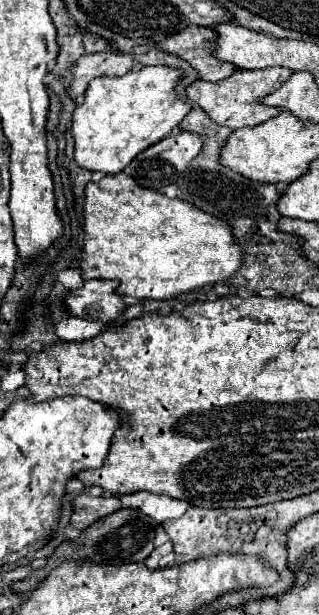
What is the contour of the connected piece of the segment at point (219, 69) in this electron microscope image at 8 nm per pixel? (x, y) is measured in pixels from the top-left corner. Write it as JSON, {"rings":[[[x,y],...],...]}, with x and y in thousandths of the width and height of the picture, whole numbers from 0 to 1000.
{"rings":[[[596,41],[577,50],[558,50],[514,67],[495,70],[495,76],[514,86],[558,89],[564,96],[589,99],[602,112],[614,112],[621,125],[639,132],[690,132],[727,122],[734,106],[708,99],[683,99],[658,89],[665,63],[677,63],[677,54],[652,44]]]}

